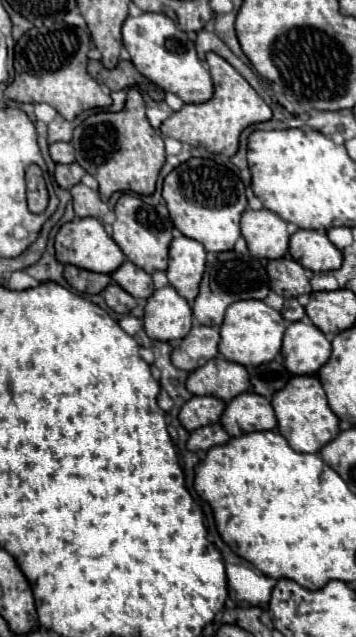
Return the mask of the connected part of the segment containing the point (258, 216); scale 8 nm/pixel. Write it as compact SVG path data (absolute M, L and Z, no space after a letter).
M245 209L241 215L241 235L253 257L281 259L289 249L287 223L267 209Z

